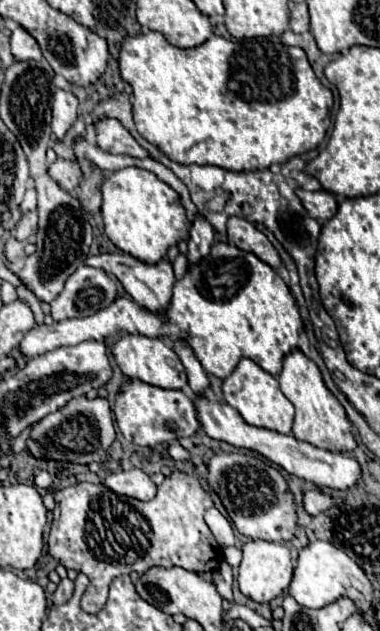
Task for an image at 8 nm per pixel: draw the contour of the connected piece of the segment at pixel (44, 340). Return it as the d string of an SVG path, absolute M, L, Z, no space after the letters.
M217 242L211 246L209 254L201 258L197 264L187 264L185 276L177 280L173 286L171 304L165 312L149 312L147 308L139 306L135 300L119 296L109 308L103 308L93 316L53 322L51 326L35 324L19 342L19 350L27 358L33 358L61 346L75 346L85 340L113 340L117 338L117 334L143 334L147 338L185 340L193 350L195 358L205 368L205 372L221 380L235 370L241 358L251 358L269 374L279 376L279 370L283 366L283 354L289 354L291 350L297 348L301 328L303 328L303 320L299 316L299 308L287 284L281 280L281 276L269 264L259 260L253 252L239 250L237 246L227 242Z

